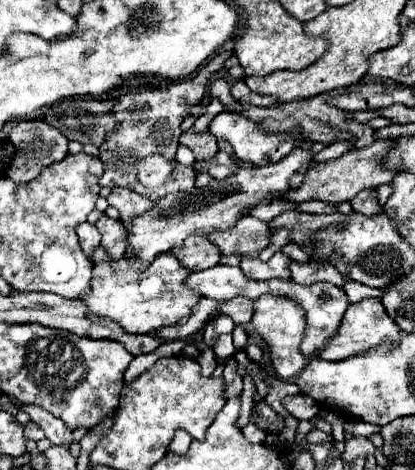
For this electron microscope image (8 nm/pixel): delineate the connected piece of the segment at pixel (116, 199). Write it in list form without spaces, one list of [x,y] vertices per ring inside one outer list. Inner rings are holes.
[[[114,187],[112,193],[106,197],[106,201],[120,211],[120,221],[124,225],[130,223],[132,215],[140,215],[142,211],[146,211],[146,209],[152,207],[150,199],[142,199],[130,187]]]

